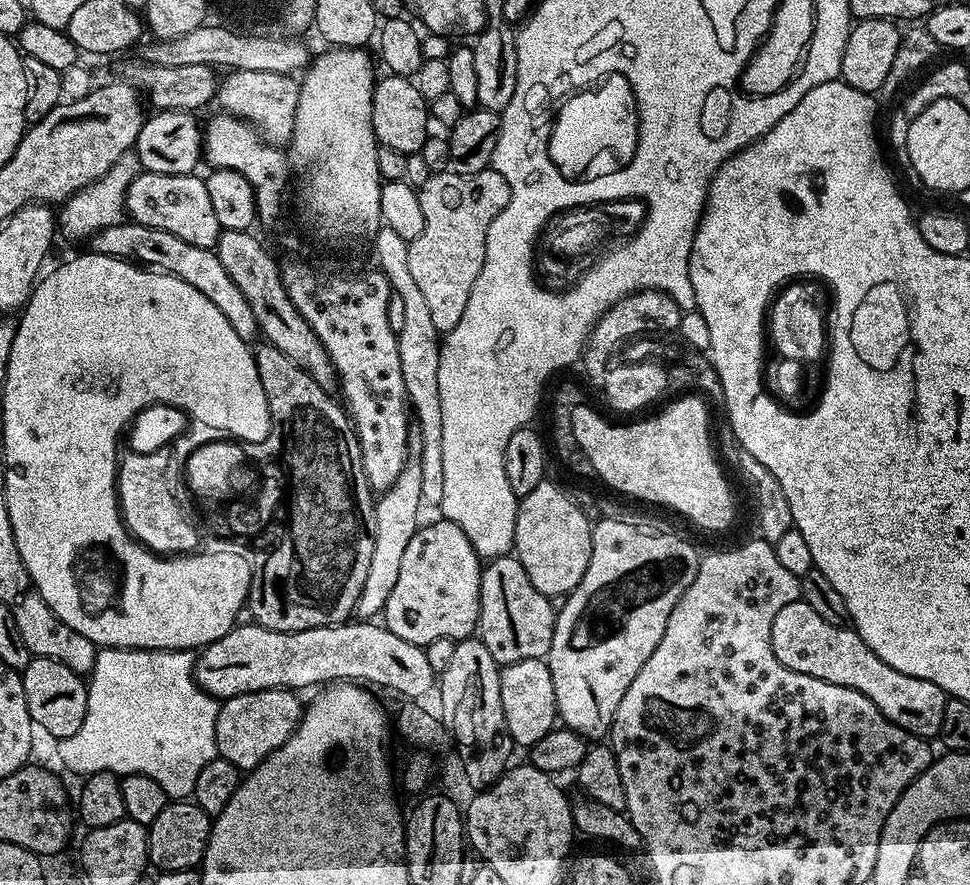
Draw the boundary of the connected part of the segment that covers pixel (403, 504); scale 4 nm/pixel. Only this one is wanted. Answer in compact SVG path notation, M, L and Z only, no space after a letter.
M415 426L408 430L408 460L402 466L402 474L394 482L394 486L383 489L375 501L376 517L374 518L374 554L370 558L370 570L366 573L366 586L356 603L355 615L361 621L368 622L379 617L386 606L386 598L390 598L390 590L394 590L394 582L398 582L398 570L402 567L402 553L414 538L416 529L421 523L422 509L422 434Z

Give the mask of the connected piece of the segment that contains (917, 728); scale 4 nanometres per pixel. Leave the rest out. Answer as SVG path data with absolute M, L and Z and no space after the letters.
M799 599L778 610L772 627L772 645L782 666L798 674L810 674L810 678L866 694L866 698L878 706L886 719L902 726L902 730L912 736L939 737L942 714L946 714L946 702L950 697L934 686L934 682L902 674L902 670L894 670L894 666L882 662L882 658L878 658L878 654L874 654L874 650L860 639L855 628L830 626L826 618L821 618L816 611L810 610L810 606L806 606L804 600Z

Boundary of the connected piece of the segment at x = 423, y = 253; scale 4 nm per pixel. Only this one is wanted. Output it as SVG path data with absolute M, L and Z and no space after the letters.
M491 166L478 174L463 176L450 170L429 175L426 186L418 189L422 202L422 234L410 241L410 271L428 304L434 326L447 334L458 326L470 290L478 282L482 262L486 258L486 234L490 222L506 210L512 200L510 182Z

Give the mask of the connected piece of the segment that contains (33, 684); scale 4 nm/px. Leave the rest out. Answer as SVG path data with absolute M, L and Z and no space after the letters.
M33 656L24 668L22 679L26 690L26 706L30 710L33 725L39 731L41 728L56 742L78 734L82 718L86 718L88 705L88 685L81 673L70 670L70 666L62 666L62 662L54 662L54 658Z

